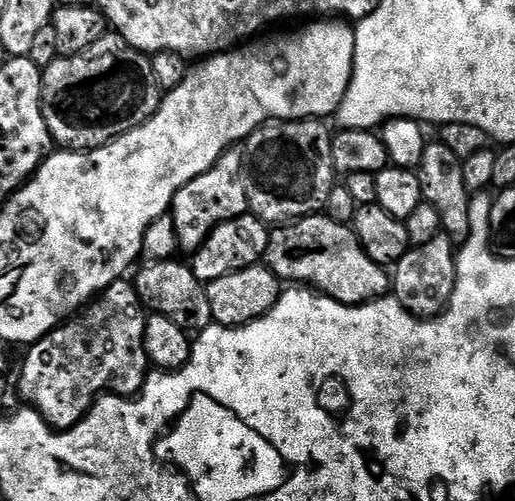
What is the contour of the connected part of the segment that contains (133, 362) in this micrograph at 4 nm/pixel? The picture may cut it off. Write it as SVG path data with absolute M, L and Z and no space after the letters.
M120 280L114 282L113 285L107 287L94 300L82 307L74 316L67 319L65 322L59 323L54 330L44 336L39 342L31 343L27 354L23 358L23 367L19 370L19 394L24 398L24 403L30 404L34 409L38 410L40 416L45 419L54 430L67 430L71 426L75 426L79 421L90 412L92 406L95 405L95 399L110 392L112 394L122 394L124 396L134 396L139 393L139 389L145 384L149 373L149 363L147 361L147 353L145 352L145 344L143 343L143 333L145 332L145 324L147 323L148 315L145 311L145 303L140 300L139 294L135 291L135 283L131 280Z

